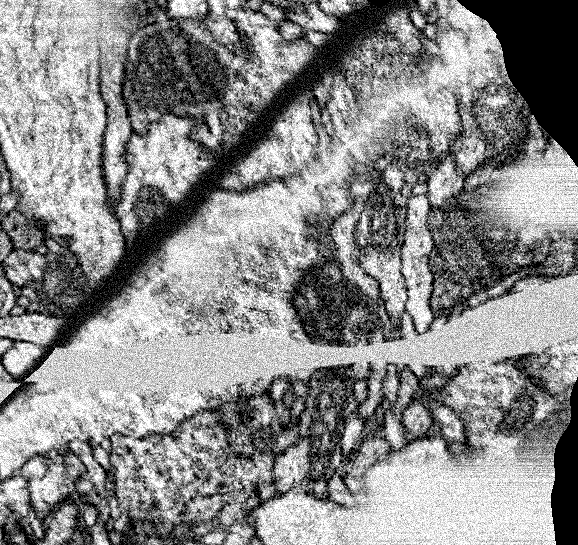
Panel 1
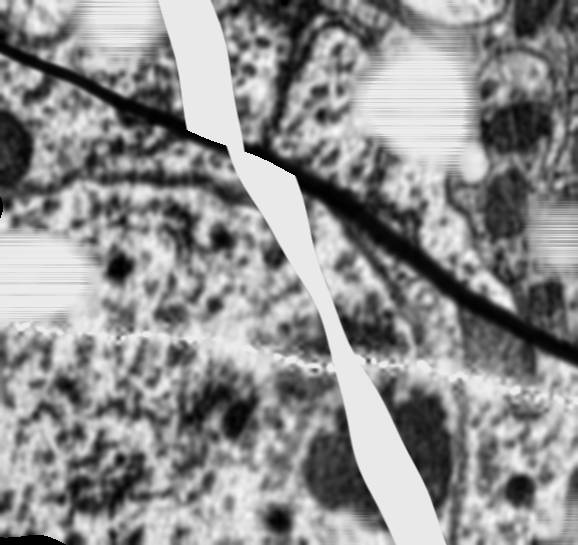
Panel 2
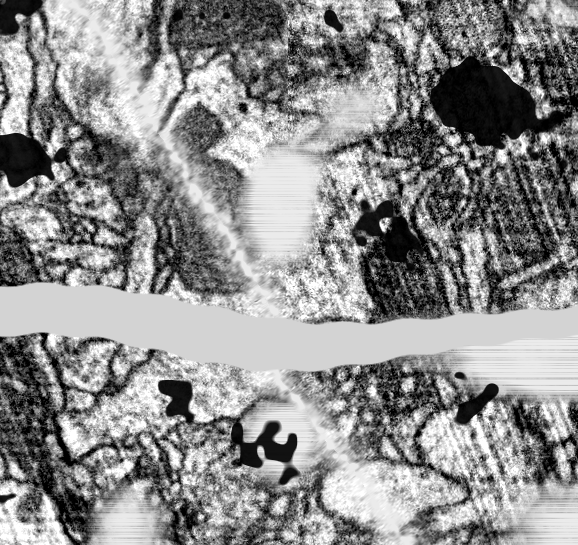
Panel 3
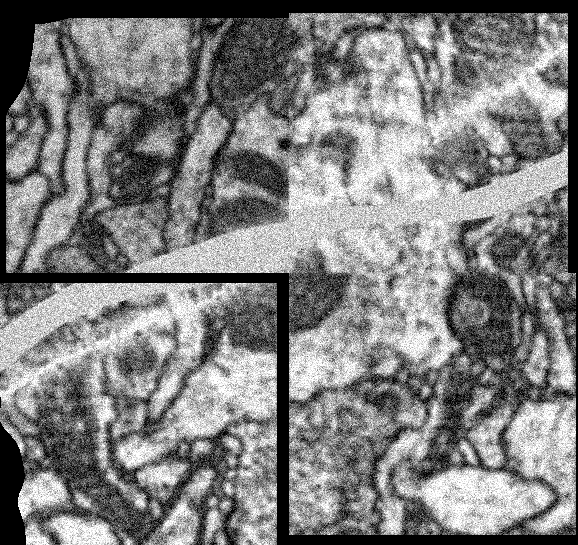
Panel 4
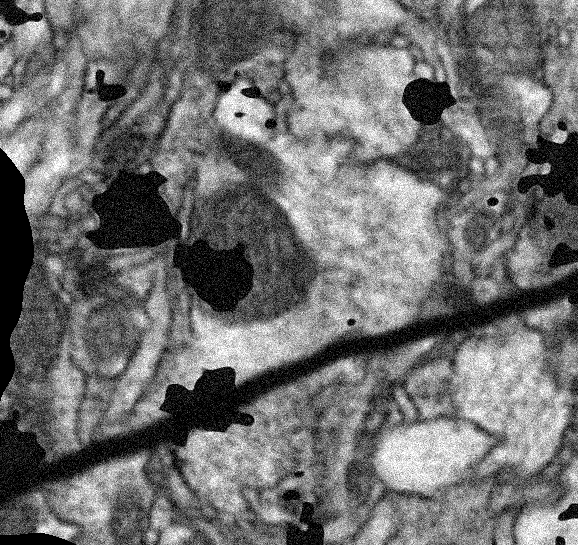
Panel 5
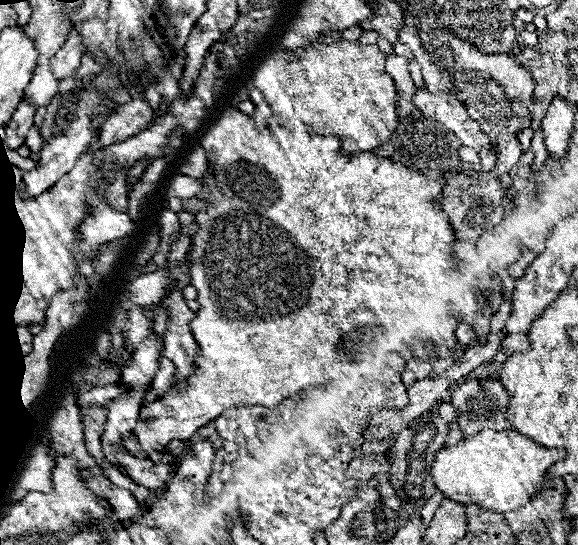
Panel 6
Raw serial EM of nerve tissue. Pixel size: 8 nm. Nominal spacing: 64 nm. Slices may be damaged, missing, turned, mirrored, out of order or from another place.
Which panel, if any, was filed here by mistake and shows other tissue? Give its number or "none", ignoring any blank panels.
2

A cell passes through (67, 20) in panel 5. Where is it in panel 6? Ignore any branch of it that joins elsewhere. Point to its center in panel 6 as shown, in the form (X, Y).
(69, 59)

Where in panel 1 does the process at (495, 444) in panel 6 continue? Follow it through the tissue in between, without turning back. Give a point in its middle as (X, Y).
(311, 532)

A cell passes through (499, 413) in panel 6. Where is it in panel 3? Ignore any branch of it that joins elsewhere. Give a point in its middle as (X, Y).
(404, 434)

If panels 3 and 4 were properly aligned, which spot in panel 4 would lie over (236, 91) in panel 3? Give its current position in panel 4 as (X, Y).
(280, 127)

